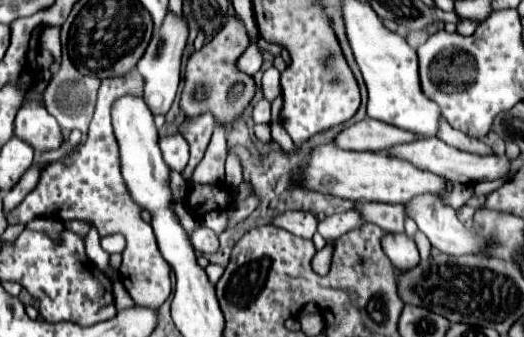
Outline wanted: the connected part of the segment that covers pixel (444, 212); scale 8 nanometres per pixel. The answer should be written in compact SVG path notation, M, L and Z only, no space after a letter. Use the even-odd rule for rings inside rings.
M450 181L450 189L446 189L446 193L442 193L442 197L434 197L434 195L428 195L428 193L426 193L426 197L414 197L414 201L408 201L404 205L406 207L406 217L414 219L418 229L432 243L432 247L436 247L442 253L448 253L448 255L466 255L466 253L484 251L486 249L486 241L482 241L482 237L474 235L472 231L464 229L464 225L456 217L456 211L442 201L446 195L450 195L452 187L454 187L454 183Z

